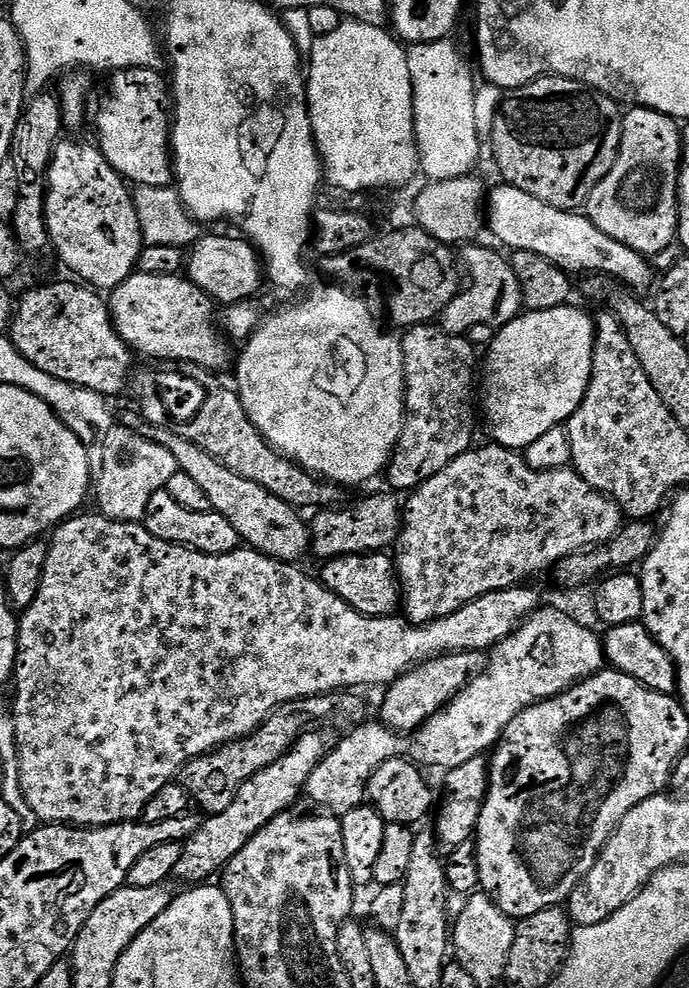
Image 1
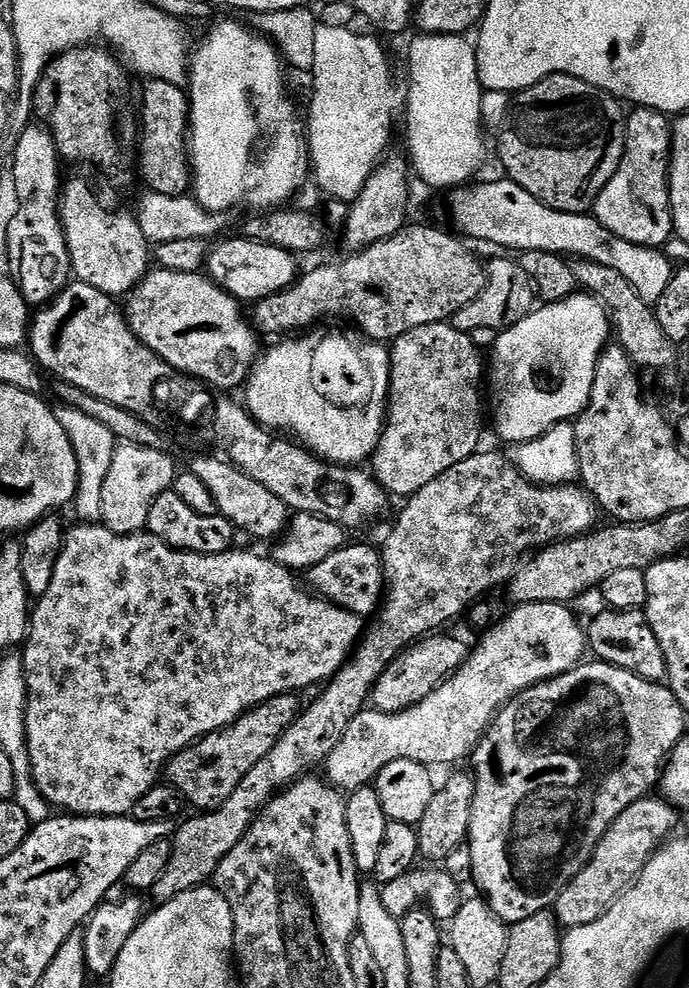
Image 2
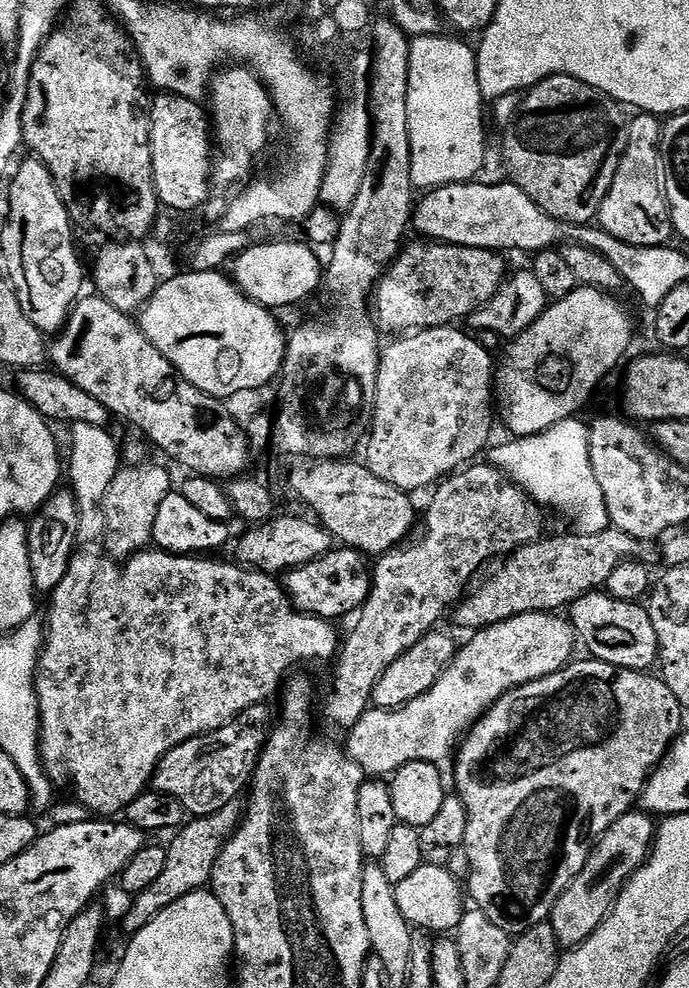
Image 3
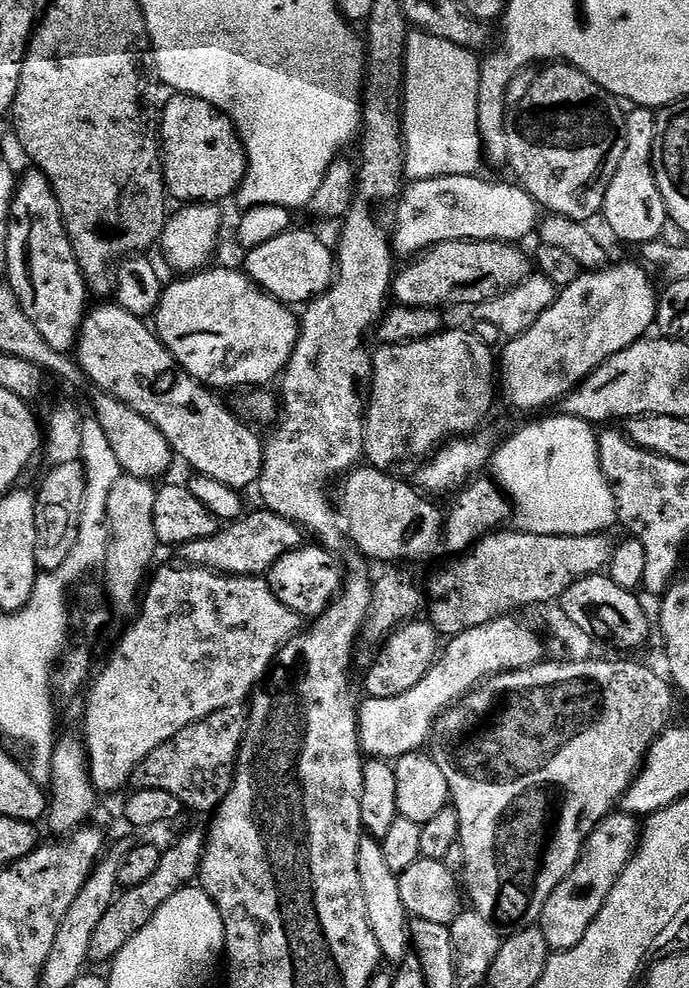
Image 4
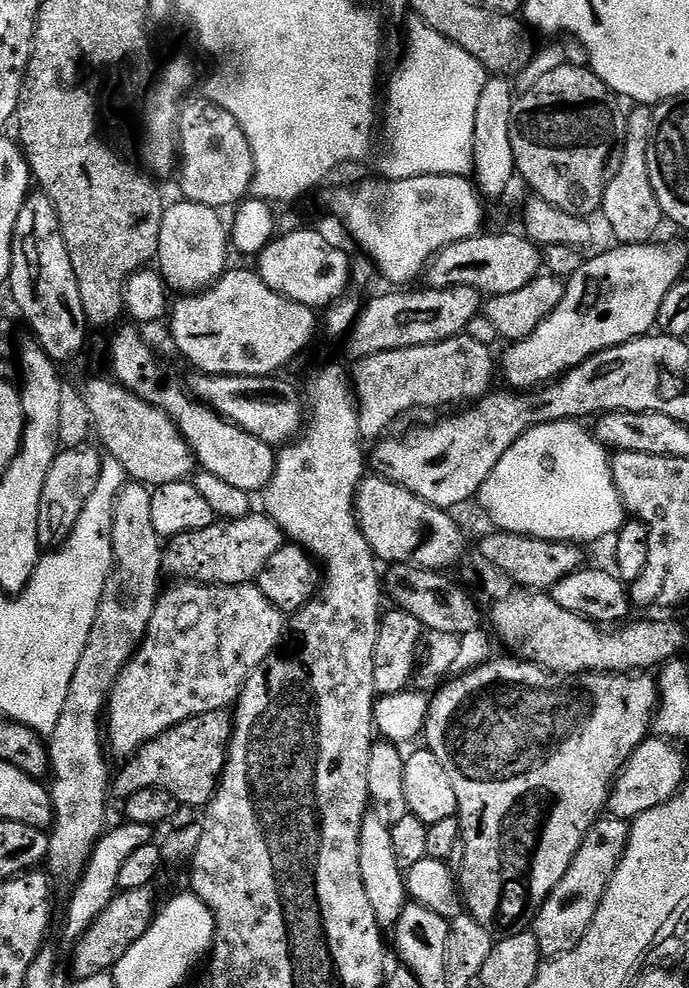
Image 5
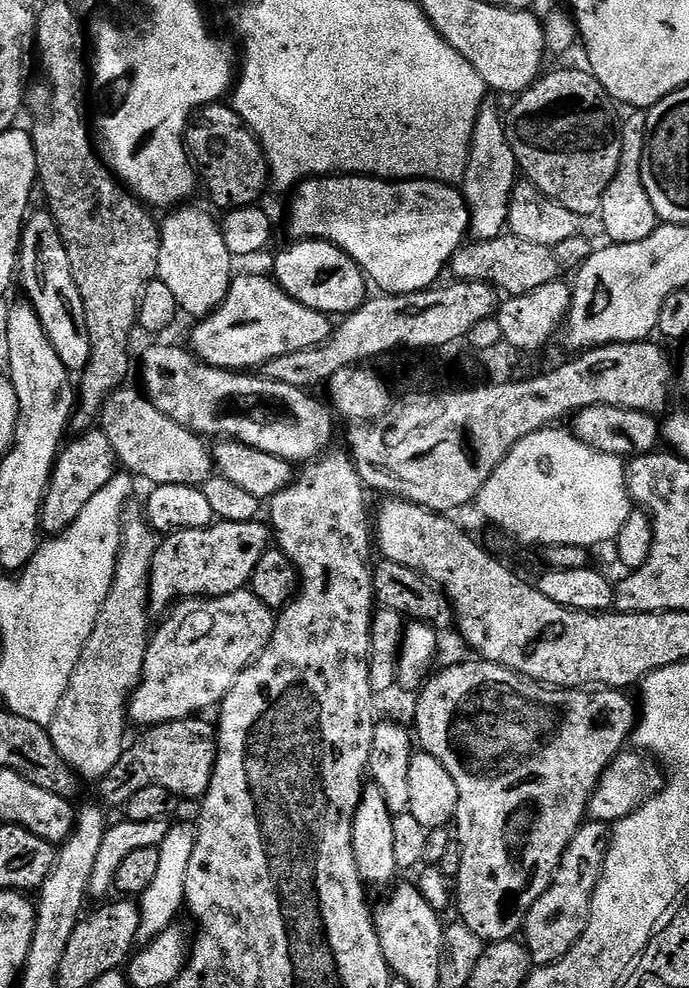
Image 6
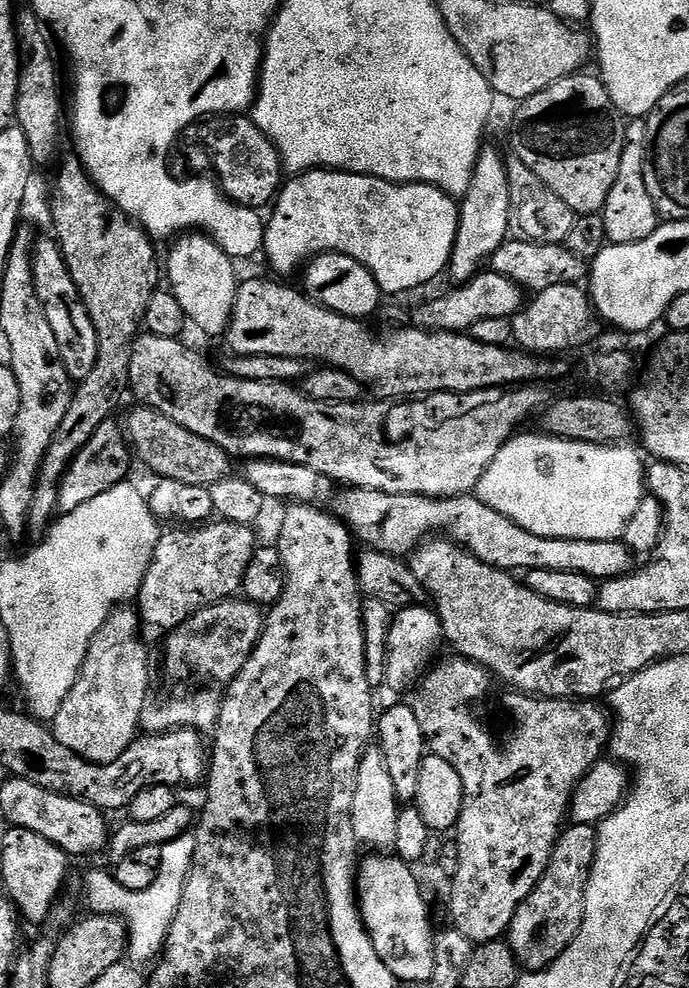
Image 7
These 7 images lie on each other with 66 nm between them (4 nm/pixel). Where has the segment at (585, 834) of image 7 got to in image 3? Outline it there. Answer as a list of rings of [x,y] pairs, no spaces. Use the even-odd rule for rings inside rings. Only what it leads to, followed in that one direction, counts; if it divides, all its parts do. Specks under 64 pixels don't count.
[[[643,810],[622,814],[607,830],[599,833],[600,841],[591,845],[586,864],[550,904],[550,923],[556,943],[571,950],[586,939],[607,918],[621,888],[647,860],[654,839],[654,820]]]

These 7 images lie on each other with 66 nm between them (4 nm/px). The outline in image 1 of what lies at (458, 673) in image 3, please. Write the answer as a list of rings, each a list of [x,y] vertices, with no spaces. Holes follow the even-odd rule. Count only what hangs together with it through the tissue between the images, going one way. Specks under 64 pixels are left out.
[[[541,606],[516,631],[491,649],[487,669],[474,677],[467,688],[463,688],[442,711],[435,712],[411,737],[411,759],[420,766],[433,764],[436,768],[447,770],[462,766],[462,762],[470,762],[470,758],[491,753],[506,726],[510,726],[510,722],[514,722],[514,718],[518,718],[522,710],[540,700],[549,700],[567,688],[573,688],[580,680],[601,671],[605,664],[604,646],[599,635],[595,636],[586,625],[579,624],[574,617],[567,616],[564,612]],[[373,722],[373,724],[360,724],[353,730],[349,736],[344,736],[340,740],[340,745],[333,747],[328,755],[322,758],[322,762],[318,762],[318,766],[314,770],[314,774],[310,774],[308,779],[308,787],[306,789],[307,799],[312,799],[314,803],[321,804],[321,809],[327,810],[332,814],[343,814],[354,810],[358,805],[365,803],[368,795],[368,783],[374,774],[374,770],[378,770],[378,766],[382,766],[387,760],[404,758],[409,755],[408,744],[403,735],[394,732],[384,724]]]

